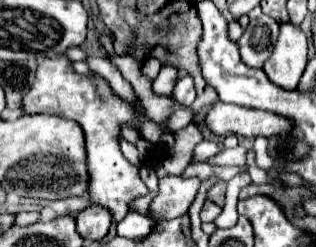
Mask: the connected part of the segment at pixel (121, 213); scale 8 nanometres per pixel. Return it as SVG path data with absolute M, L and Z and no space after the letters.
M66 56L46 58L36 72L36 82L32 84L30 92L24 98L24 110L28 114L56 114L66 120L74 120L84 128L86 134L86 152L88 152L88 172L90 172L90 200L94 204L106 206L114 220L120 222L128 214L128 202L148 194L146 184L140 178L140 168L128 164L120 152L118 138L120 138L120 124L128 122L134 128L140 128L140 134L148 142L158 142L164 132L176 132L190 124L192 112L190 108L178 108L166 124L156 124L148 118L136 118L132 106L120 100L104 78L86 78L74 72L72 62Z

